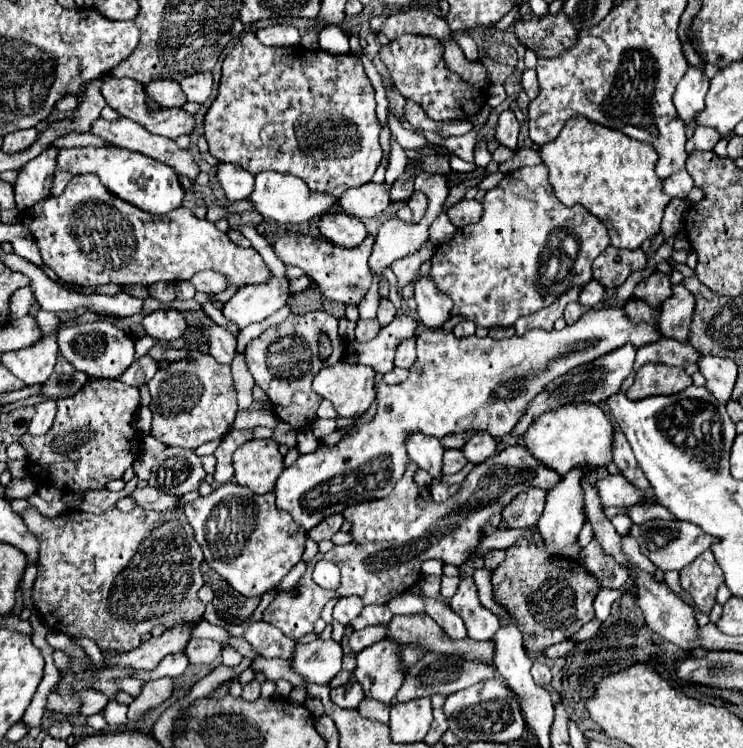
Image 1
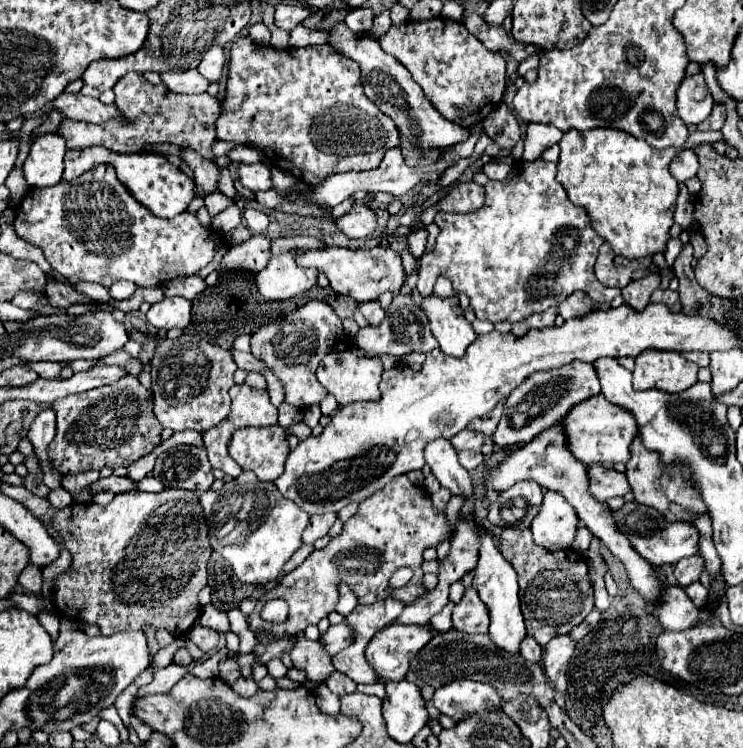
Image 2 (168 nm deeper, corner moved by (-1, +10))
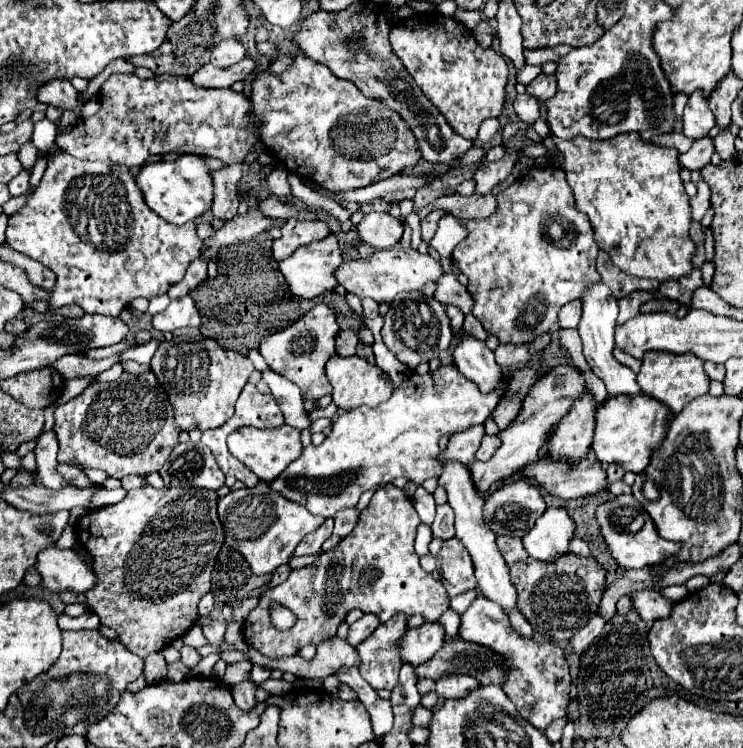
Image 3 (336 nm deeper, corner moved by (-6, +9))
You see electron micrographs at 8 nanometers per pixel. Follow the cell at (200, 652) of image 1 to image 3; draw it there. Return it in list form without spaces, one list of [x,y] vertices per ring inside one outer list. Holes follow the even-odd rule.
[[[209,619],[205,625],[203,625],[203,635],[207,637],[207,641],[211,645],[221,645],[221,639],[225,635],[225,621],[219,621],[219,619]]]

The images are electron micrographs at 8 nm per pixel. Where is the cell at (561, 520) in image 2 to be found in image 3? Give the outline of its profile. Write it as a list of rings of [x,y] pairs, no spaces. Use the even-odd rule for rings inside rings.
[[[547,509],[535,523],[535,527],[521,539],[525,551],[539,561],[553,563],[559,559],[573,537],[575,523],[563,509]]]

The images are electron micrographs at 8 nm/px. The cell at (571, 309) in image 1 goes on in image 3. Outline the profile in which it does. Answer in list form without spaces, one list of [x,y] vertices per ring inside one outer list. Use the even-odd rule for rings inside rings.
[[[577,299],[559,311],[559,327],[561,329],[575,329],[579,325],[579,315],[581,315],[581,303]]]

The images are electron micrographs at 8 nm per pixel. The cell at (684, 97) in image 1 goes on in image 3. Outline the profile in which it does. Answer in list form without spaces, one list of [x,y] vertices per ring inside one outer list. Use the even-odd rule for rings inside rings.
[[[695,91],[689,97],[689,103],[685,107],[683,135],[689,139],[701,139],[701,137],[707,137],[715,125],[717,125],[715,115],[711,113],[707,99],[703,97],[701,91]]]

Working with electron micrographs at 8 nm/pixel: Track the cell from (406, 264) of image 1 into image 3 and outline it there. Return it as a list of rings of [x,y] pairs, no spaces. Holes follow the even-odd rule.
[[[439,209],[439,211],[433,211],[433,213],[429,213],[423,221],[421,221],[421,237],[423,237],[423,241],[425,243],[429,243],[431,239],[433,239],[433,235],[435,235],[435,231],[437,231],[437,221],[443,217],[443,215],[447,215],[449,211],[443,211],[443,209]]]

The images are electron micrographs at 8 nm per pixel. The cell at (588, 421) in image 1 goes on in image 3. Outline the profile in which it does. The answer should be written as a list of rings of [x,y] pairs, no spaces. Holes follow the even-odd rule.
[[[617,395],[609,397],[597,407],[597,427],[593,437],[593,451],[601,463],[621,465],[625,471],[645,471],[651,463],[651,453],[661,447],[669,431],[671,409],[649,395]]]

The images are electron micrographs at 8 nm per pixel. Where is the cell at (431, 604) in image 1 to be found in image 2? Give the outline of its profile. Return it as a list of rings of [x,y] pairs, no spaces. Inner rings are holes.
[[[448,602],[448,604],[444,606],[442,612],[434,614],[434,618],[430,620],[430,624],[432,624],[434,630],[438,630],[438,632],[446,632],[446,630],[452,628],[452,608],[454,608],[454,602]]]

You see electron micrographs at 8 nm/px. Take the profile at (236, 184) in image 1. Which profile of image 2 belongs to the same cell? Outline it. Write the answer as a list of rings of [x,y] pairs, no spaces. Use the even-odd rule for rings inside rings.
[[[238,164],[238,180],[250,192],[270,190],[270,170],[266,164]]]

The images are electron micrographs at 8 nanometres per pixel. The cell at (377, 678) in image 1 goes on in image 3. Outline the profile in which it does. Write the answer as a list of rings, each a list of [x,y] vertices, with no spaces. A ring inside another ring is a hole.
[[[427,623],[407,629],[401,643],[401,659],[413,667],[429,661],[445,643],[445,629],[439,623]]]

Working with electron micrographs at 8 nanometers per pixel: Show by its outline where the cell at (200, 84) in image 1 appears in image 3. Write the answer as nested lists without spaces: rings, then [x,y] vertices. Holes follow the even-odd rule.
[[[223,39],[211,51],[211,63],[215,67],[231,67],[245,57],[247,49],[239,39]]]

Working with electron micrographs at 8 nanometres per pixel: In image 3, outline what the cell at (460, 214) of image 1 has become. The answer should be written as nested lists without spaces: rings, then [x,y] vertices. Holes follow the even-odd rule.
[[[449,193],[431,203],[433,209],[447,209],[457,219],[485,219],[497,211],[495,195],[471,195],[463,197],[457,193]]]

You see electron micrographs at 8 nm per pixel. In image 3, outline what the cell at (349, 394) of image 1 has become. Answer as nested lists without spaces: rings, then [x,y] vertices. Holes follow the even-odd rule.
[[[335,355],[333,359],[327,361],[327,379],[333,385],[333,401],[339,409],[355,409],[361,405],[367,407],[377,407],[379,403],[387,401],[393,393],[393,383],[389,381],[389,377],[377,367],[367,363],[365,359],[353,355],[353,357],[339,357]]]

